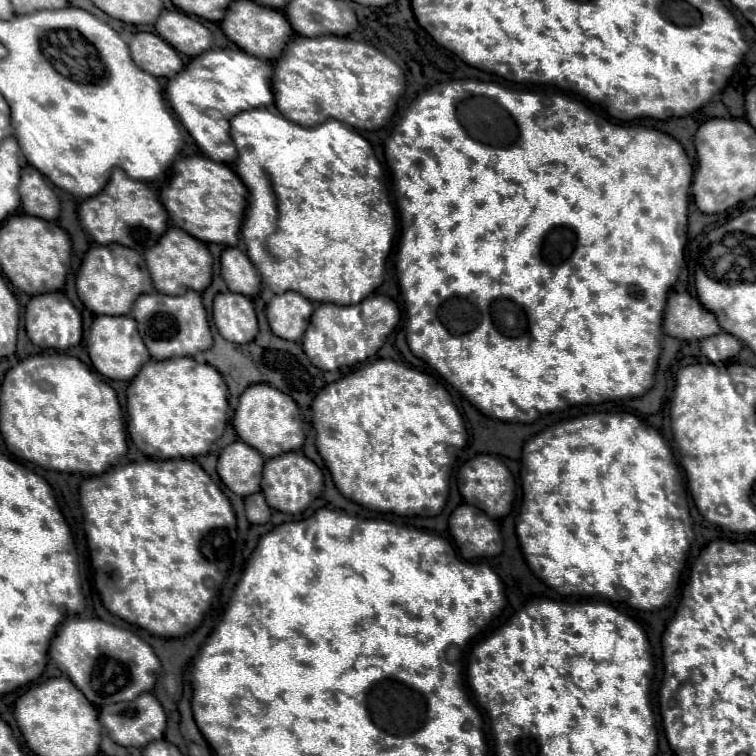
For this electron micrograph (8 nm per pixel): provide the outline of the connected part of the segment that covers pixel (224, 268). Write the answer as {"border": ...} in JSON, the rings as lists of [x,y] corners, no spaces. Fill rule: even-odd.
{"border":[[[227,247],[221,253],[221,277],[225,279],[229,291],[247,293],[247,297],[253,297],[261,287],[257,269],[239,247]]]}

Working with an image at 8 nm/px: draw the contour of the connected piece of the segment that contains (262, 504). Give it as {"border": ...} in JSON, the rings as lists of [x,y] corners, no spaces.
{"border":[[[253,493],[245,499],[245,511],[247,519],[251,523],[267,523],[271,517],[271,509],[263,497],[263,493]]]}

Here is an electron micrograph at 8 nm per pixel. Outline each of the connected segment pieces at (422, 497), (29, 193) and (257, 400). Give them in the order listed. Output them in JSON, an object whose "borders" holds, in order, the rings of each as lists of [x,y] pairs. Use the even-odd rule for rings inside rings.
{"borders":[[[[377,358],[357,371],[325,385],[311,405],[317,449],[329,467],[337,489],[351,501],[381,513],[435,517],[447,501],[447,479],[467,431],[447,389],[431,375],[393,359]]],[[[31,165],[21,171],[19,195],[25,213],[43,217],[47,221],[55,221],[59,217],[59,197],[55,195],[47,179]]],[[[269,383],[249,385],[239,397],[239,405],[235,409],[233,427],[241,441],[259,449],[265,457],[275,457],[279,453],[301,449],[305,435],[301,429],[301,411],[299,405],[283,391],[275,389]]]]}

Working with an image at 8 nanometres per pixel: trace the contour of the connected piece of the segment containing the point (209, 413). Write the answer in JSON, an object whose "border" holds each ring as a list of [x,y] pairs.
{"border":[[[173,357],[165,361],[147,361],[127,389],[129,435],[133,443],[147,455],[159,459],[199,457],[209,453],[211,443],[223,435],[227,411],[227,383],[223,375],[209,363],[197,363],[193,357]]]}

